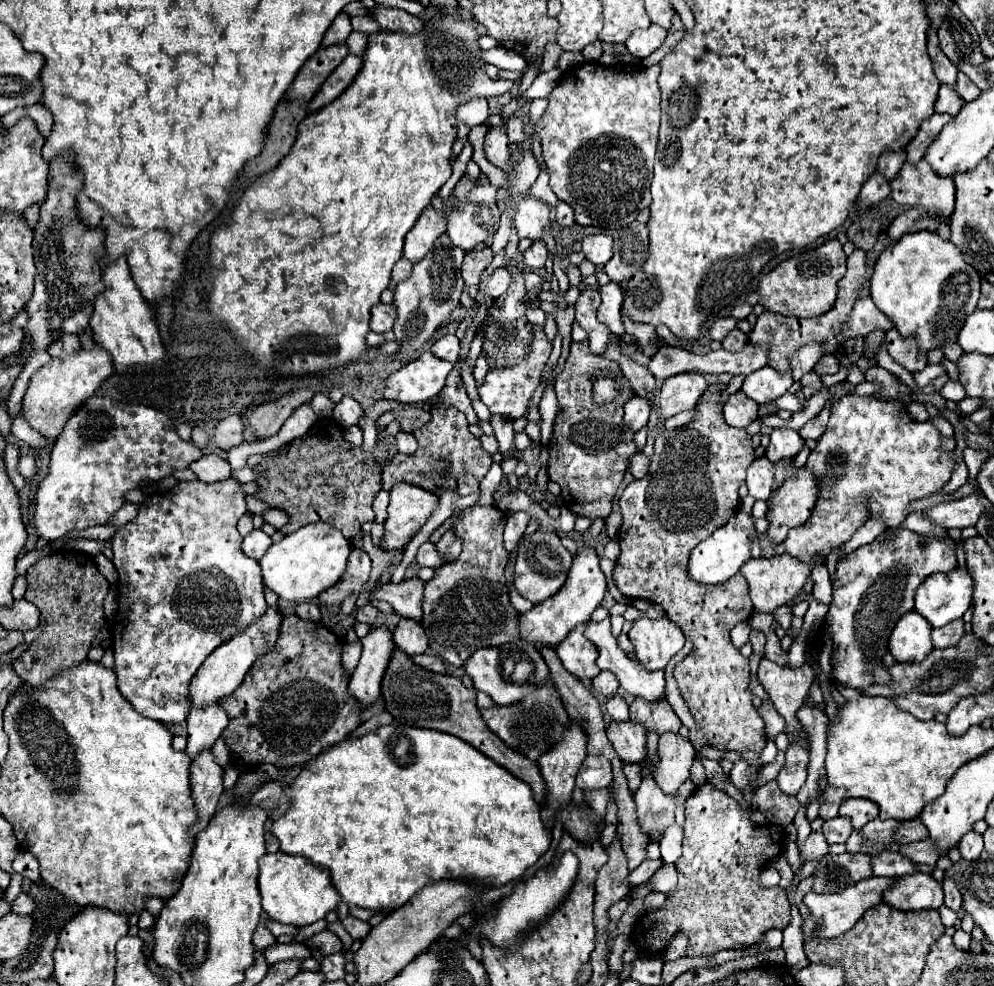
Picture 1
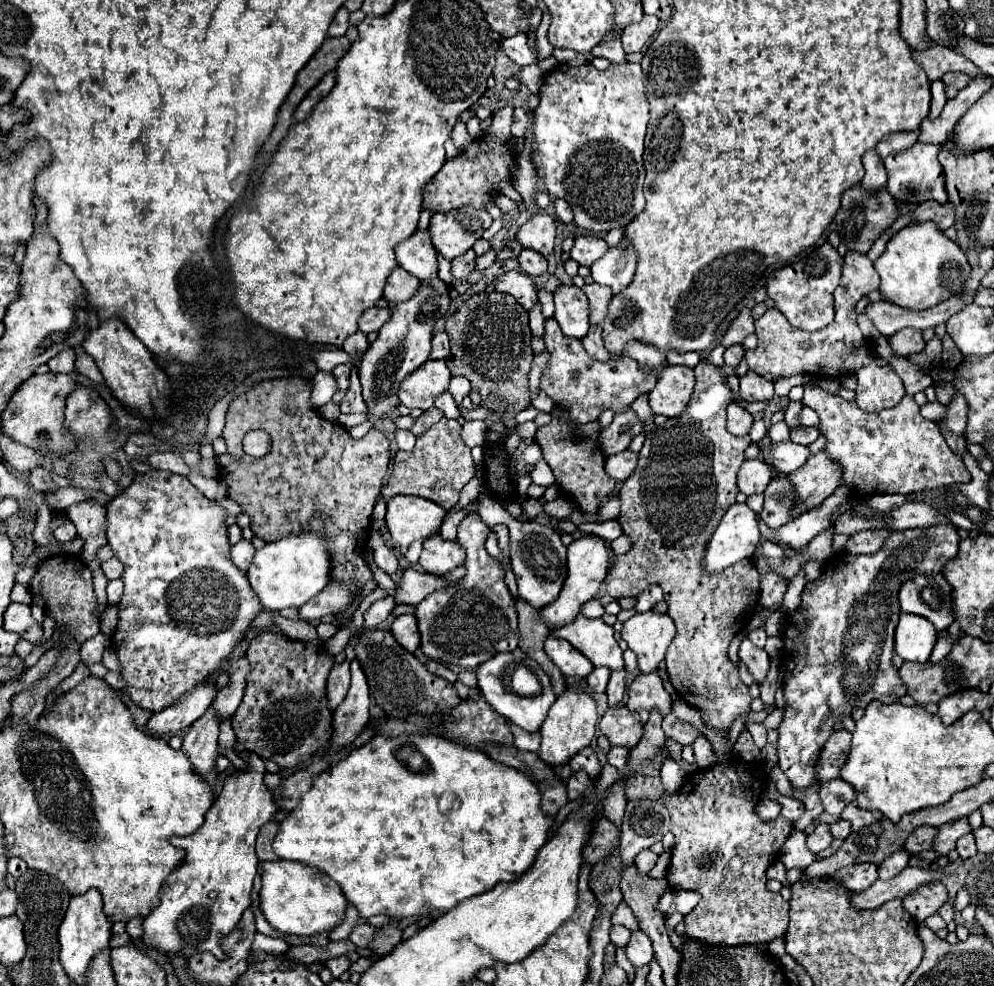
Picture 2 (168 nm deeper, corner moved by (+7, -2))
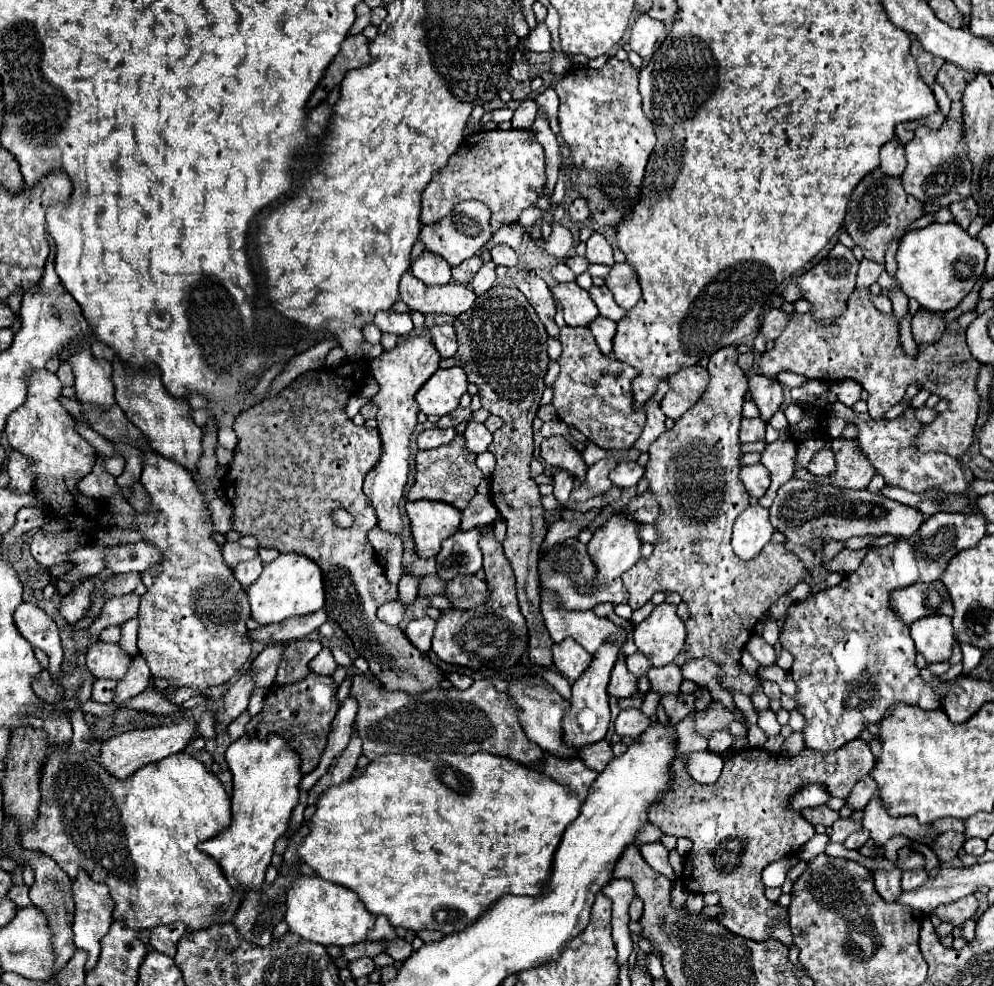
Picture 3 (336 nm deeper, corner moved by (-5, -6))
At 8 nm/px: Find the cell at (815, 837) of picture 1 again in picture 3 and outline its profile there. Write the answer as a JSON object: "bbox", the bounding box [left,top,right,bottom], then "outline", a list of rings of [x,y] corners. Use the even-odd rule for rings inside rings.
{"bbox":[830,818,862,842],"outline":[[[838,818],[832,826],[830,840],[832,842],[844,842],[852,832],[858,832],[858,830],[862,830],[860,822],[854,822],[852,818]]]}

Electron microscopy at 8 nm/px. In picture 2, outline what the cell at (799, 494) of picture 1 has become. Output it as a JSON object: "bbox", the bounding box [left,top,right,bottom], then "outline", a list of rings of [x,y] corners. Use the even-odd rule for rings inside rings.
{"bbox":[788,452,842,518],"outline":[[[818,452],[796,472],[790,472],[788,478],[798,492],[794,498],[794,502],[798,502],[798,510],[792,514],[792,518],[796,518],[810,508],[818,508],[842,484],[842,470],[836,462],[830,462],[824,452]]]}

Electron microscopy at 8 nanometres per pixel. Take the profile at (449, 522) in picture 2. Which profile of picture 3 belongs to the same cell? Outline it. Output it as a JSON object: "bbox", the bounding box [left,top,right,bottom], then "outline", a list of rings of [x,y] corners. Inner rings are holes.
{"bbox":[462,494,498,530],"outline":[[[476,494],[470,504],[466,506],[466,510],[462,512],[462,530],[470,530],[476,526],[488,526],[496,520],[498,510],[494,510],[494,504],[490,502],[488,494]]]}

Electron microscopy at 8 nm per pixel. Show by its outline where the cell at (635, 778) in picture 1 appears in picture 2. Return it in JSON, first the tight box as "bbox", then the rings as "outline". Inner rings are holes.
{"bbox":[608,746,628,774],"outline":[[[618,746],[618,750],[610,750],[608,752],[608,764],[612,764],[620,774],[626,770],[626,758],[628,758],[628,752],[624,748]]]}

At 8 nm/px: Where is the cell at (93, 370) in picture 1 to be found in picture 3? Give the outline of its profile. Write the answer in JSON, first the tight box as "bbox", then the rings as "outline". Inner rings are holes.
{"bbox":[4,368,100,570],"outline":[[[46,368],[32,372],[28,376],[26,402],[8,416],[4,428],[10,446],[32,460],[34,492],[42,498],[54,518],[66,522],[66,528],[60,534],[36,532],[32,538],[30,552],[34,560],[48,570],[70,562],[68,554],[72,550],[78,550],[96,540],[94,532],[88,530],[94,530],[100,514],[100,504],[94,498],[80,494],[78,490],[78,482],[94,468],[96,450],[74,430],[74,420],[58,402],[60,392],[62,384],[56,374],[48,372]]]}

